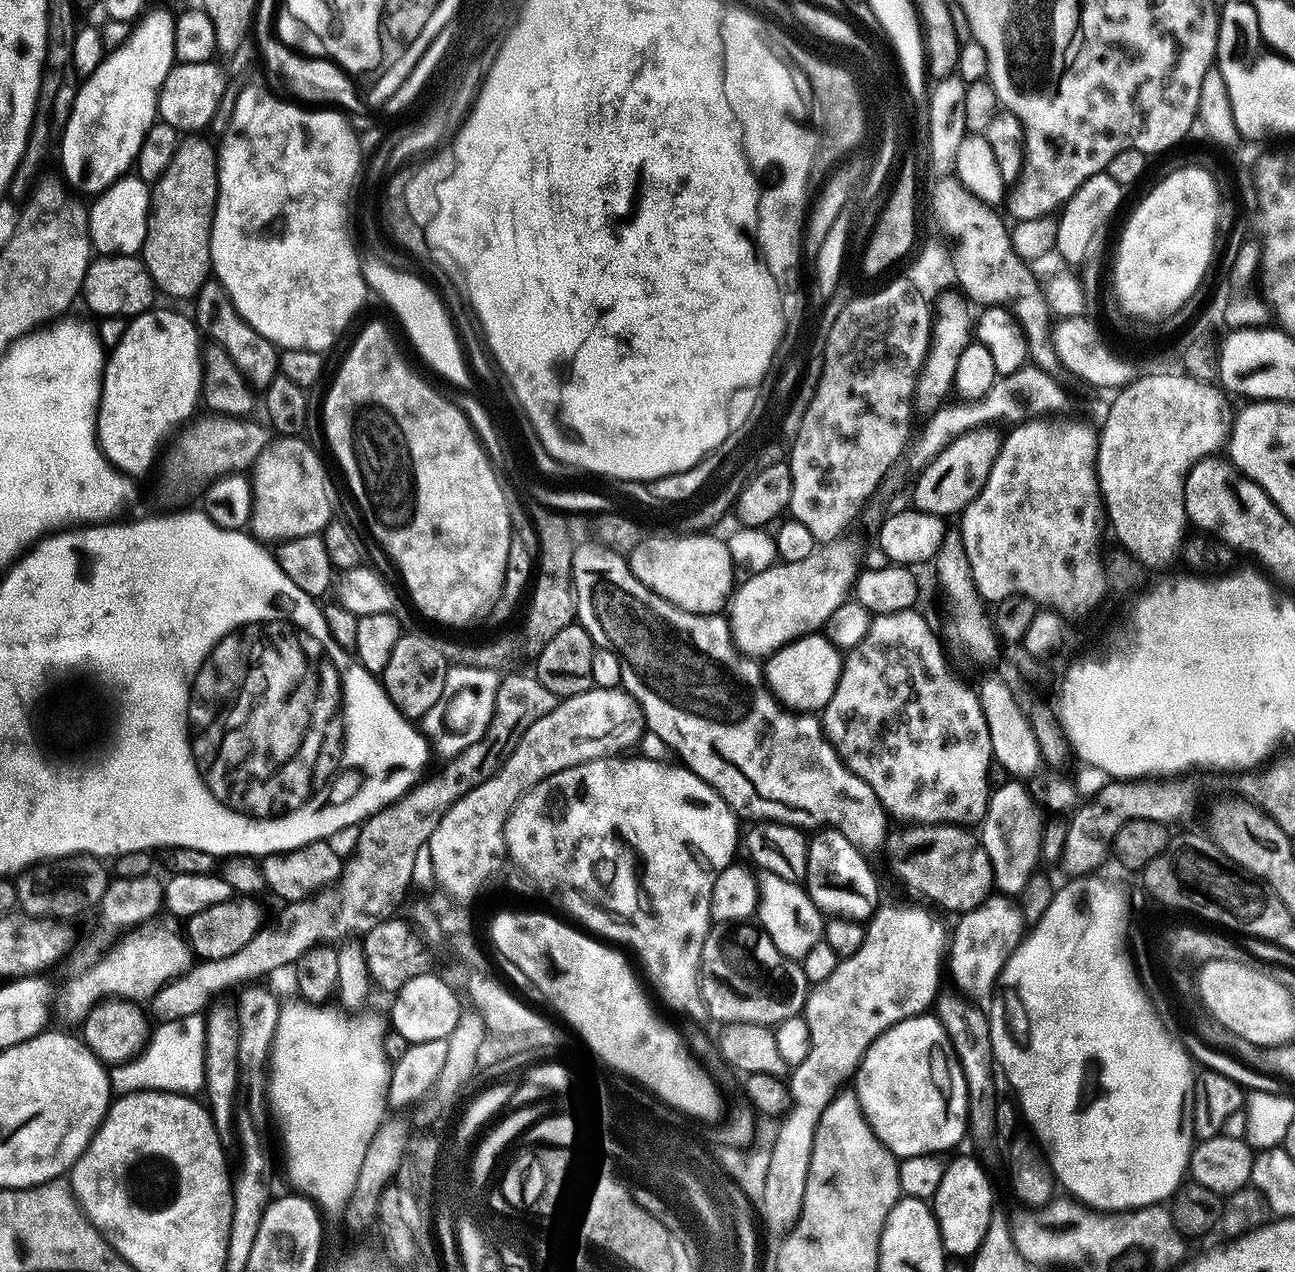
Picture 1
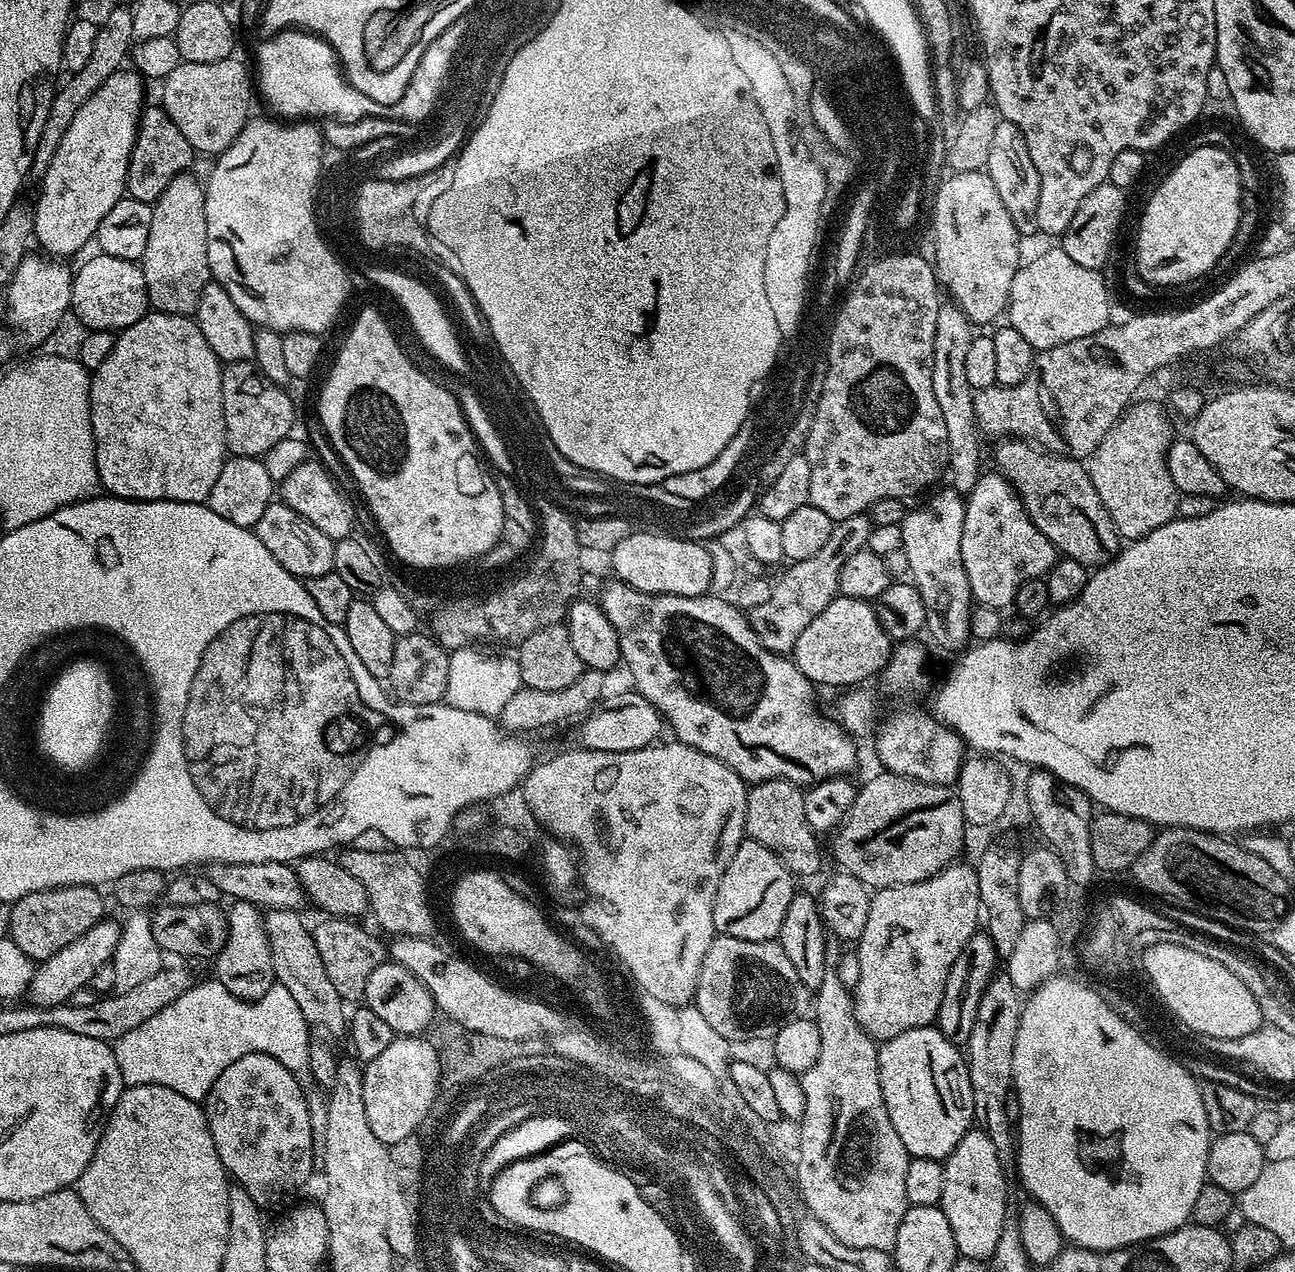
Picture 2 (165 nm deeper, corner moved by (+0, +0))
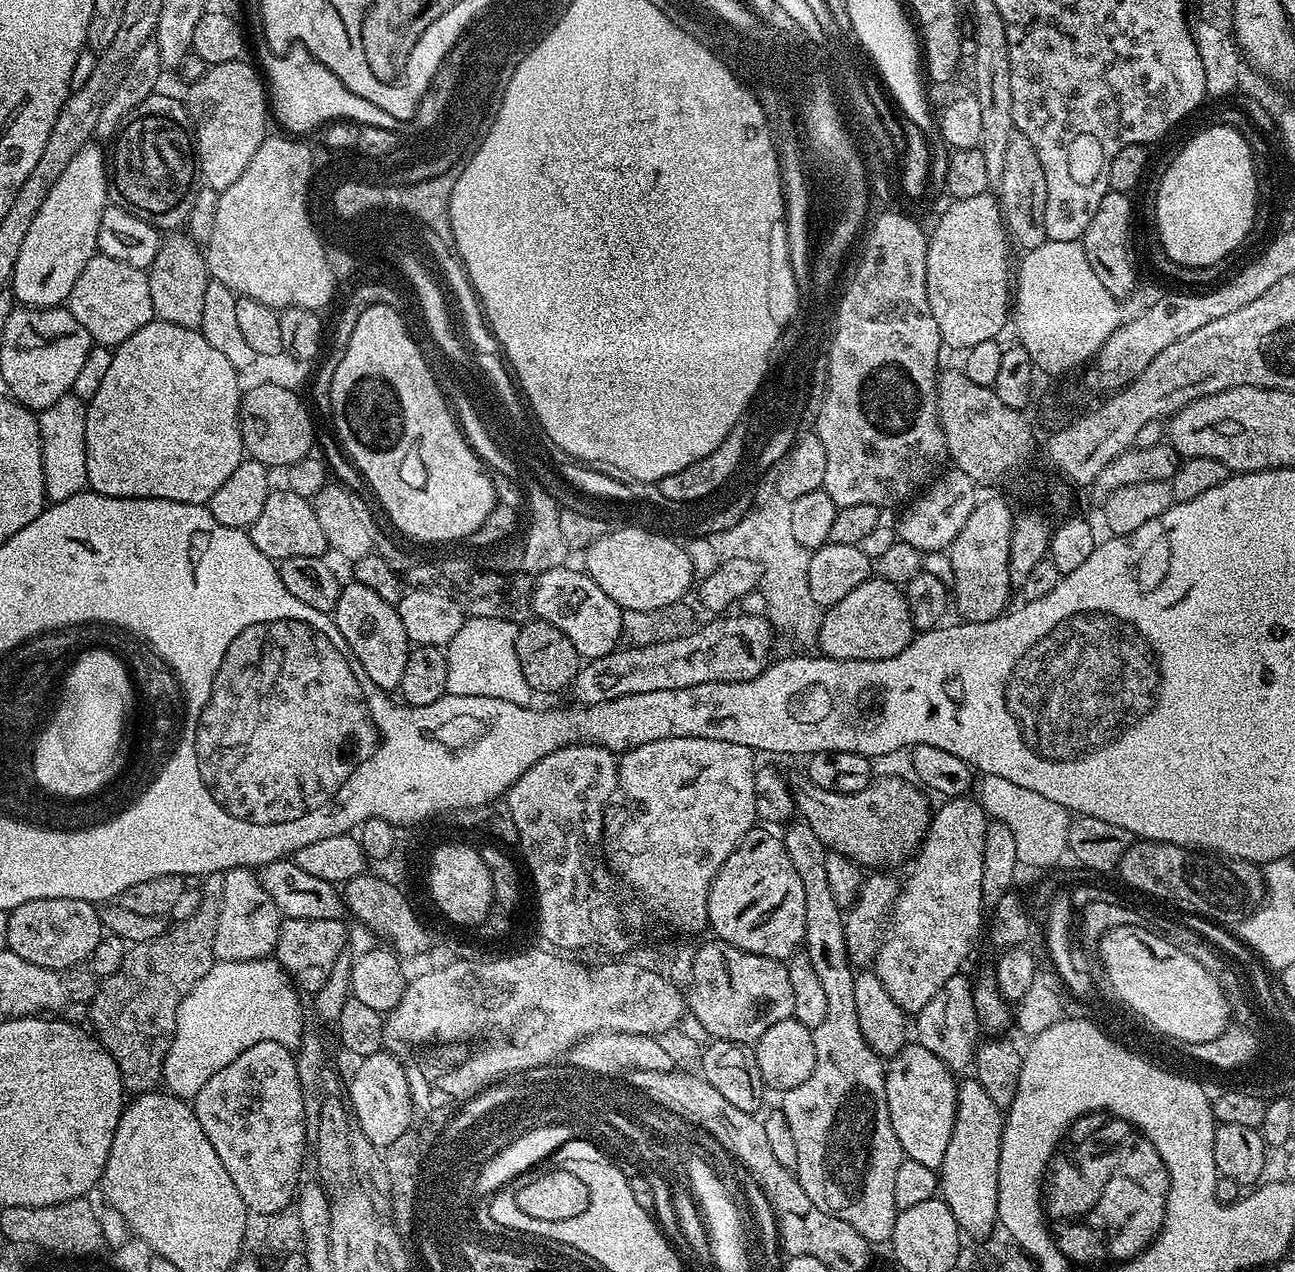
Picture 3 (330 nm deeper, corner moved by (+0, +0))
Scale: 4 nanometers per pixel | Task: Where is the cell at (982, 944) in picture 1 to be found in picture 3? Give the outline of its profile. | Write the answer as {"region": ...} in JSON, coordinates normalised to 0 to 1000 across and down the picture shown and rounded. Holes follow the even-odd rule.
{"region":[[[739,766],[731,769],[727,772],[727,778],[712,791],[710,796],[707,796],[707,814],[707,820],[712,822],[721,832],[724,832],[734,841],[744,840],[751,836],[754,829],[755,818],[758,812],[757,804],[752,797],[752,785],[751,784],[751,770]]]}

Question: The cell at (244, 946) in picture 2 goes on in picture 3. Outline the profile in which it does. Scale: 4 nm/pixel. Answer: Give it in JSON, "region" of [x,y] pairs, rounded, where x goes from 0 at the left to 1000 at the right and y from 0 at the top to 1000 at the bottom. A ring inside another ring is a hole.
{"region":[[[178,682],[173,686],[171,719],[165,734],[168,756],[190,756],[206,755],[212,749],[218,719],[208,703],[203,698],[200,688],[193,682]]]}

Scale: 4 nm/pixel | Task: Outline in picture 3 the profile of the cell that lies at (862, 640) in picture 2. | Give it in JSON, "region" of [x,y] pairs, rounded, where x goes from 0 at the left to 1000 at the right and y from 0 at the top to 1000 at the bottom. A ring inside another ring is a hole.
{"region":[[[672,454],[669,458],[666,458],[666,461],[656,464],[656,467],[653,467],[653,470],[650,470],[650,473],[639,479],[632,491],[632,496],[633,496],[632,512],[645,519],[690,517],[690,514],[697,514],[697,511],[700,511],[700,508],[706,499],[703,476],[700,473],[696,460],[688,459],[679,454]]]}

